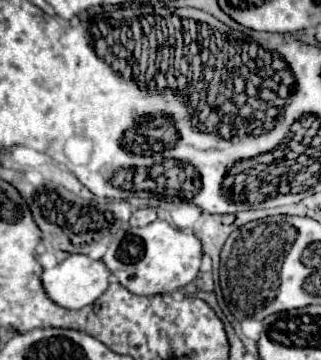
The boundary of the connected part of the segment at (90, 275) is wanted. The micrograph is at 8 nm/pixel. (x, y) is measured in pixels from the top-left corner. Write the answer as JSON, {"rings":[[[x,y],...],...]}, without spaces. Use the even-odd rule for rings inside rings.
{"rings":[[[73,254],[67,260],[59,262],[55,268],[45,270],[41,280],[43,280],[43,286],[45,286],[47,294],[49,294],[49,298],[55,304],[59,304],[63,308],[77,310],[77,308],[83,308],[87,304],[93,304],[107,290],[109,276],[111,276],[111,272],[101,260],[91,260],[85,254]]]}

